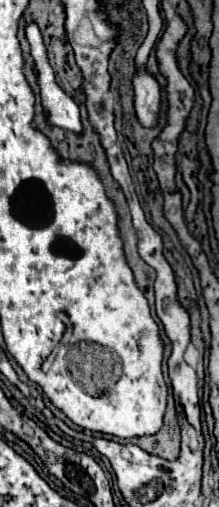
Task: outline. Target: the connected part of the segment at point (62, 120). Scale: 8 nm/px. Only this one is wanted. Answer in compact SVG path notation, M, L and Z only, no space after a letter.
M31 22L25 28L25 36L31 48L31 56L33 56L33 70L37 76L37 84L39 84L39 96L41 96L41 104L45 110L45 118L47 124L51 126L59 126L65 130L79 133L83 130L79 106L68 96L55 82L55 74L53 68L49 64L45 46L43 46L43 38L39 36L37 24Z

